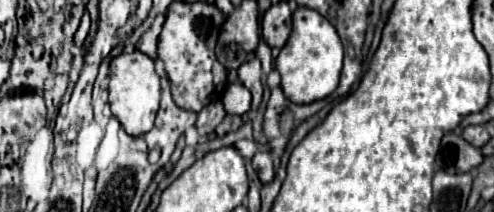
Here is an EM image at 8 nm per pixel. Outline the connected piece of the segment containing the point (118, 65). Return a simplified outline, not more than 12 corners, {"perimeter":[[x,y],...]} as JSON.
{"perimeter":[[140,50],[110,62],[110,108],[130,136],[154,126],[160,76]]}

